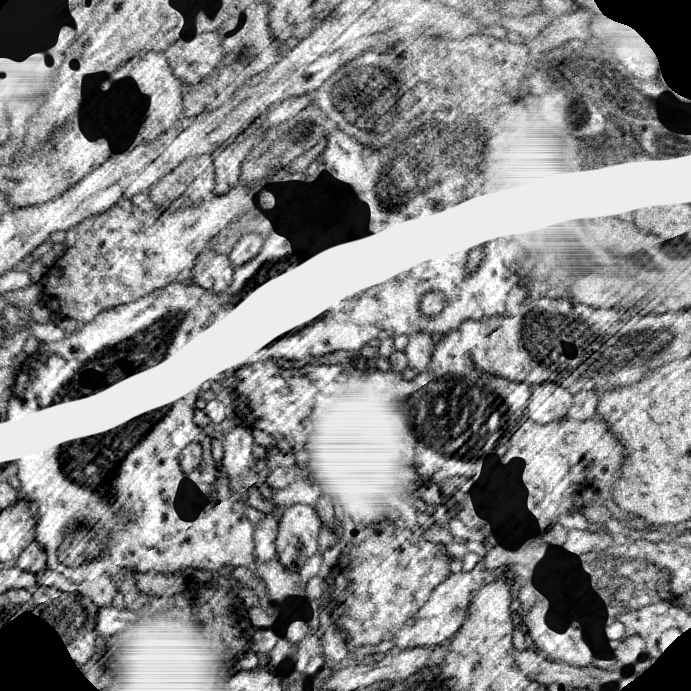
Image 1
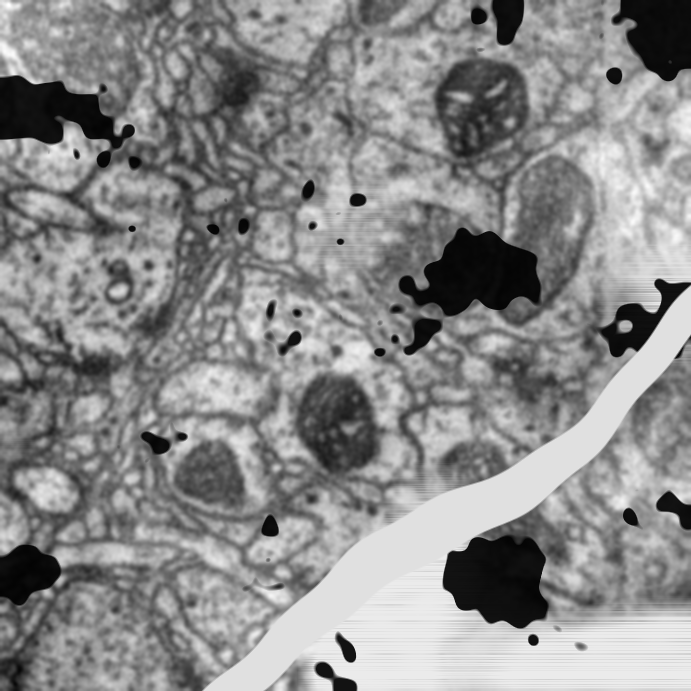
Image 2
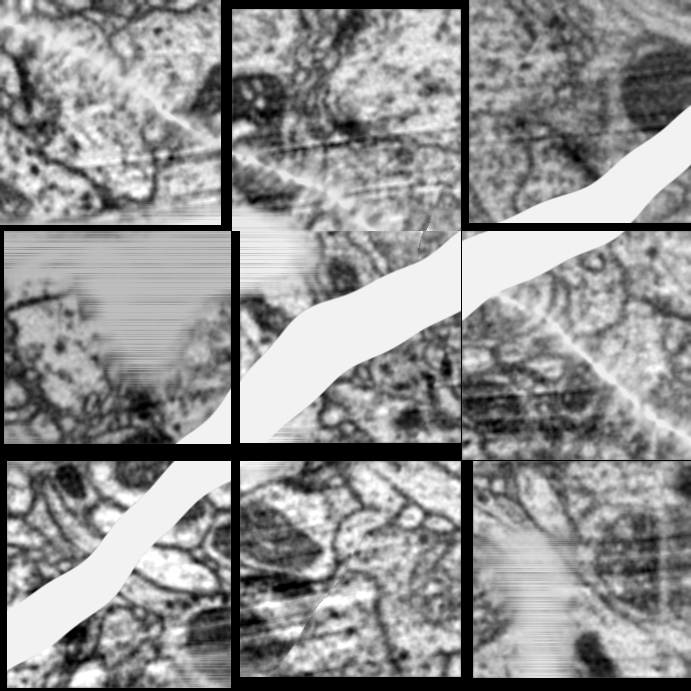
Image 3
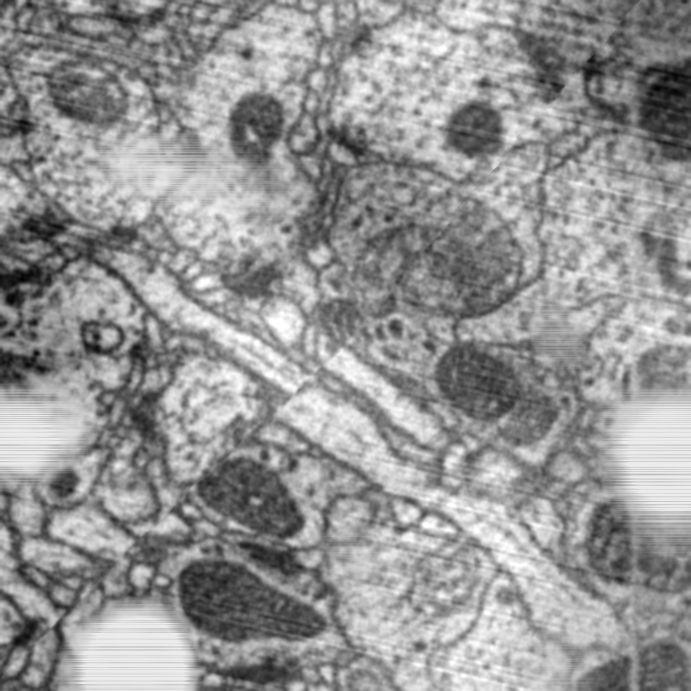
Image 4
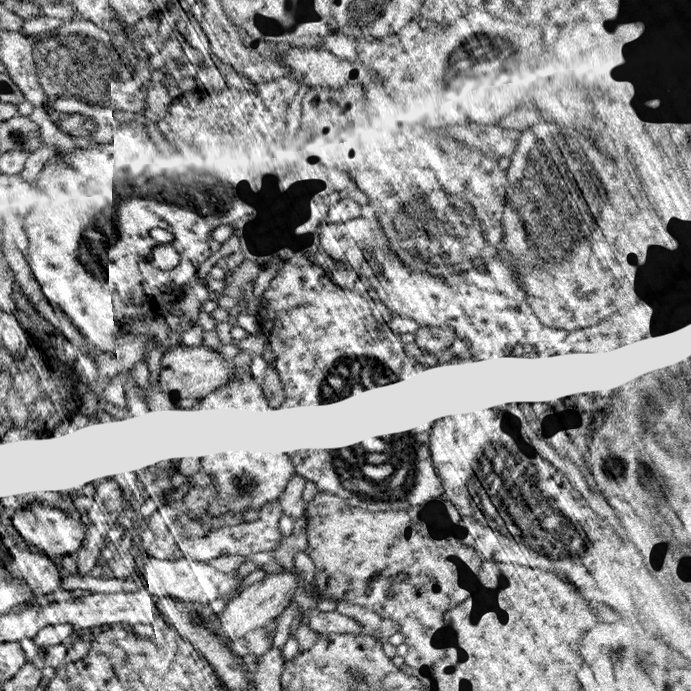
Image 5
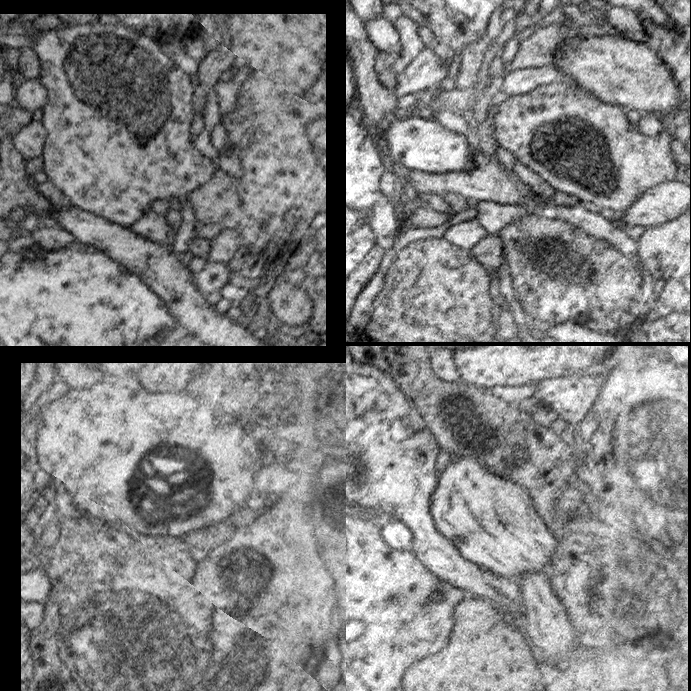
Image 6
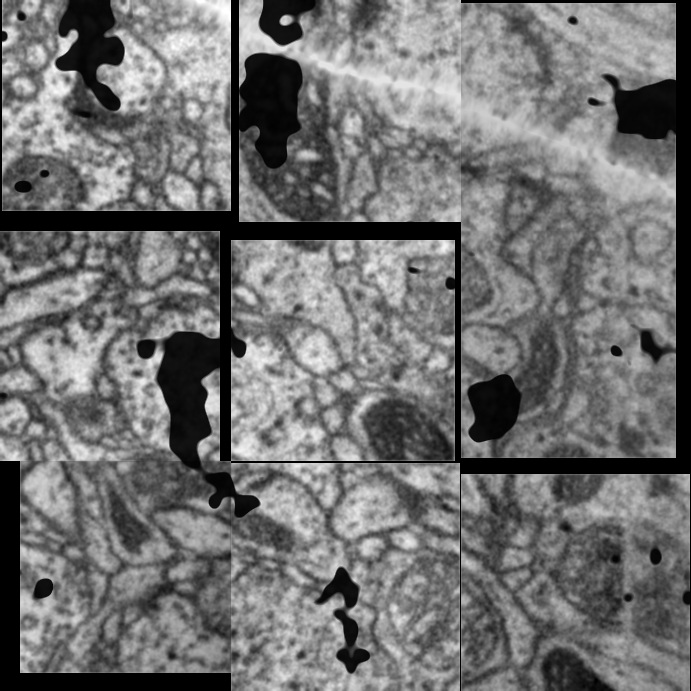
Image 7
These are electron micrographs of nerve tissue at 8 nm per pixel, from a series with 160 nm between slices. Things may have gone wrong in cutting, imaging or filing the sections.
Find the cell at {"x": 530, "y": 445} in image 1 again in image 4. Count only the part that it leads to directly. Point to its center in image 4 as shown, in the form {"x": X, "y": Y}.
{"x": 400, "y": 593}

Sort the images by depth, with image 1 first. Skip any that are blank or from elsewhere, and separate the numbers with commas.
1, 5, 2, 6, 4, 3, 7

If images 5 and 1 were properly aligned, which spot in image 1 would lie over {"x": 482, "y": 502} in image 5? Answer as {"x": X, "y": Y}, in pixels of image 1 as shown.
{"x": 568, "y": 373}

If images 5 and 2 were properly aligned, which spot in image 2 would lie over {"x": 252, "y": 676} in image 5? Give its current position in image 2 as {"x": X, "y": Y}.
{"x": 227, "y": 651}

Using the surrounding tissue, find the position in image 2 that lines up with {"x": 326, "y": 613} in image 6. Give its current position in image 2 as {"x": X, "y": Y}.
{"x": 643, "y": 220}

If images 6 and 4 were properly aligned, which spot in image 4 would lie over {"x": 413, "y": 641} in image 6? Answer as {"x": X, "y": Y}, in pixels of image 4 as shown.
{"x": 443, "y": 609}

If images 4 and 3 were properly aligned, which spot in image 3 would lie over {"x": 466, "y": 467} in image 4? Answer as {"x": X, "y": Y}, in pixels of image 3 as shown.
{"x": 487, "y": 477}

